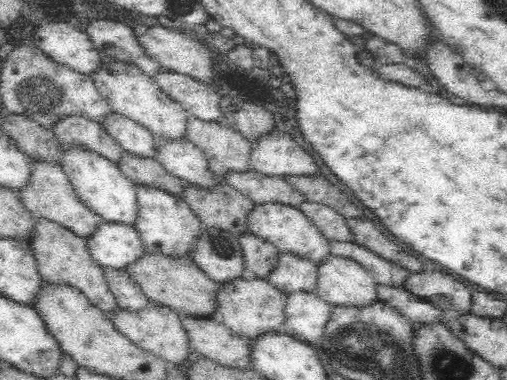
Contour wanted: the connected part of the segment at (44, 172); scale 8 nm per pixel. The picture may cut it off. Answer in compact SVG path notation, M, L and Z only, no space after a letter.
M30 159L27 182L18 189L17 194L22 205L34 218L40 216L58 222L83 238L87 238L101 220L98 214L78 198L74 186L59 163Z

